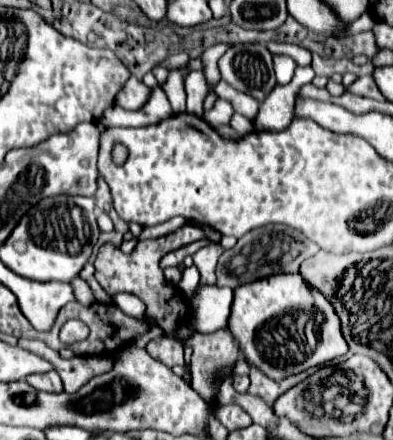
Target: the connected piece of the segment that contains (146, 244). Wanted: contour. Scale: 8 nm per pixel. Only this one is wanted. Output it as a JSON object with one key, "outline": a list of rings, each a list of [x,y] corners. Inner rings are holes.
{"outline":[[[185,224],[179,230],[175,230],[173,234],[167,234],[163,238],[141,240],[131,254],[123,254],[113,244],[103,244],[99,248],[99,254],[95,260],[95,278],[109,296],[115,296],[119,292],[135,294],[137,298],[145,302],[147,312],[151,314],[151,326],[161,326],[165,334],[173,333],[183,318],[188,315],[189,305],[182,295],[180,297],[176,295],[165,296],[167,282],[165,282],[165,276],[161,274],[161,268],[159,268],[159,252],[173,252],[177,248],[183,248],[183,246],[203,240],[203,238],[205,238],[205,232],[201,228],[197,228],[193,224]],[[159,240],[179,240],[179,242],[159,242]]]}

